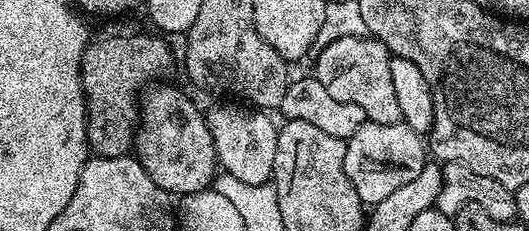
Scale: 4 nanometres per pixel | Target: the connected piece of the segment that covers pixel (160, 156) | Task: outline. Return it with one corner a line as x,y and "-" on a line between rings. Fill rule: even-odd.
156,83
142,93
133,155
161,190
182,198
212,187
217,161
204,109
199,109
181,89
167,83

